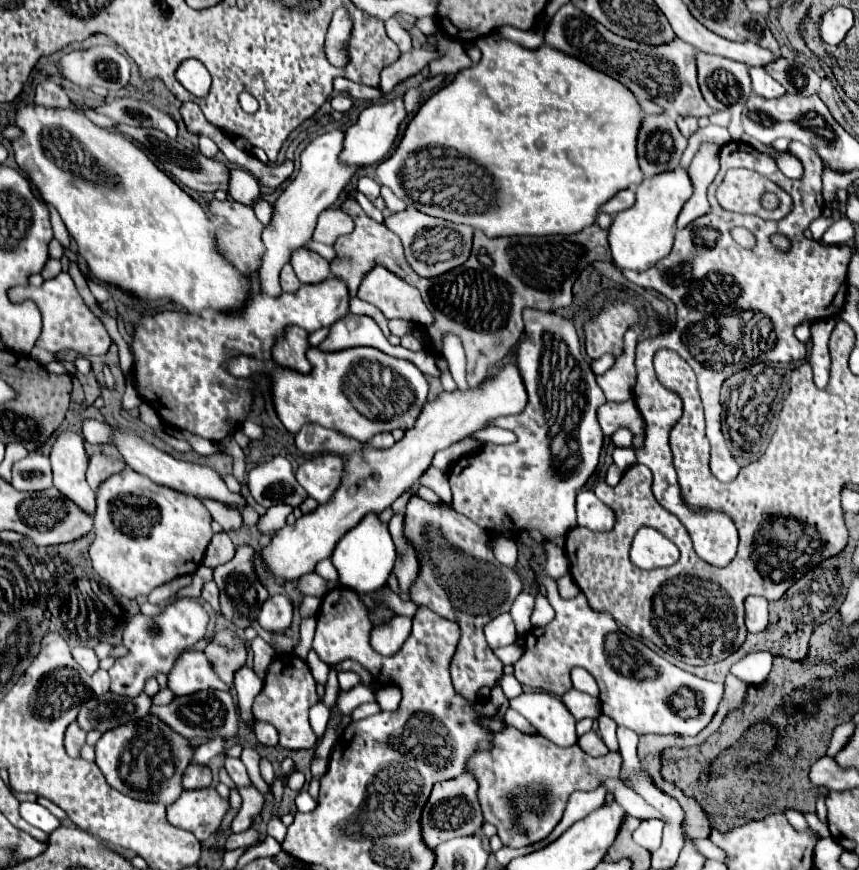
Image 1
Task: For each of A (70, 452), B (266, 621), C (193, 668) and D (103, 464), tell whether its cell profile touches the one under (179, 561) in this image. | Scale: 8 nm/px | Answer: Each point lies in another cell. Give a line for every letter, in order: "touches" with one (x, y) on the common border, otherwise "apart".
A: touches (95, 502)
B: apart
C: apart
D: touches (110, 476)

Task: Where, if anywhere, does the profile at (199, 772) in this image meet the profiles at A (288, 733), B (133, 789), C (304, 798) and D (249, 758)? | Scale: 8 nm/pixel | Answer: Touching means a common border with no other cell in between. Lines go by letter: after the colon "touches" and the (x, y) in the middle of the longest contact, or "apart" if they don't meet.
A: apart
B: touches (183, 774)
C: apart
D: apart

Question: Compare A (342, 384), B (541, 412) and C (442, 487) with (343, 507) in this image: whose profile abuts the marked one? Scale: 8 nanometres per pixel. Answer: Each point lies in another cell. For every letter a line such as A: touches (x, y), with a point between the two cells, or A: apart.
A: touches (417, 418)
B: touches (525, 389)
C: touches (423, 472)

